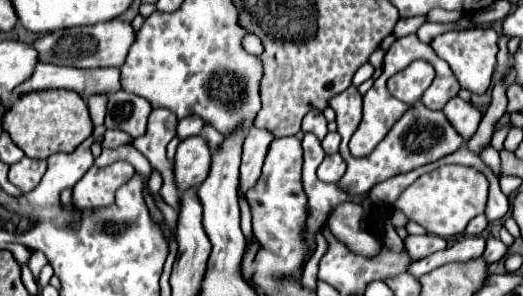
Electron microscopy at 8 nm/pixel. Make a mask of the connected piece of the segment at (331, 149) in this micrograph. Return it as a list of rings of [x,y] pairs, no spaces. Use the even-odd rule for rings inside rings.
[[[328,132],[326,138],[322,140],[322,148],[326,154],[334,154],[338,152],[338,146],[340,146],[340,136],[336,132]]]

